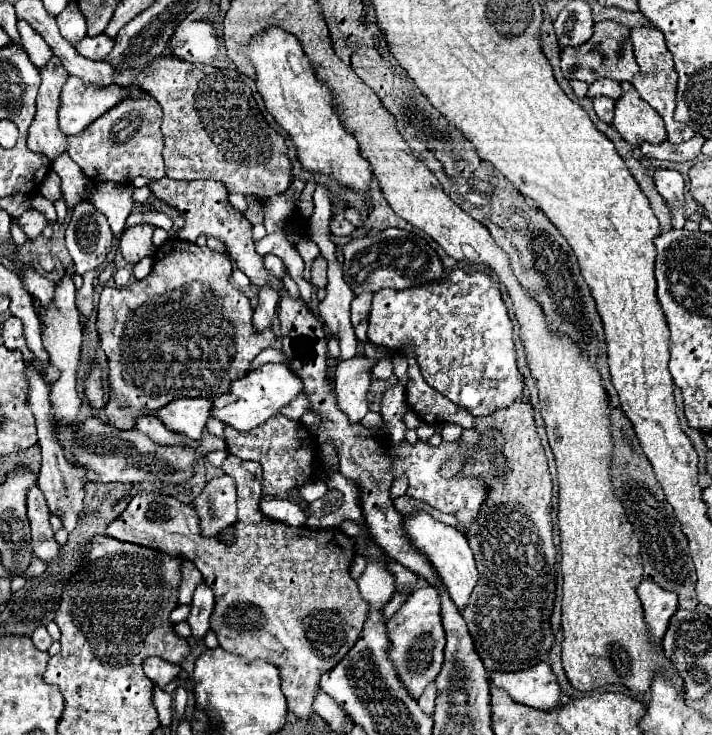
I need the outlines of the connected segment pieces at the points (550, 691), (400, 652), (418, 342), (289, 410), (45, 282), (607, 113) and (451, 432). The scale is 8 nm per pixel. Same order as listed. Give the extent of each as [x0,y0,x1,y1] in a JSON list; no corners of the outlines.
[[490,663,562,709],[386,585,446,699],[368,271,524,417],[282,395,308,419],[24,269,56,305],[594,97,614,123],[442,423,462,441]]

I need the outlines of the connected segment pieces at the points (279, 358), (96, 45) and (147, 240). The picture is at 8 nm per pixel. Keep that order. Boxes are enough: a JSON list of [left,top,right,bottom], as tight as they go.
[[254,349,286,367],[78,33,114,61],[120,225,152,265]]

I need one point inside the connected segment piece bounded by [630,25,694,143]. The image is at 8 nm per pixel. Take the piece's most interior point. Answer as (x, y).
(656, 81)

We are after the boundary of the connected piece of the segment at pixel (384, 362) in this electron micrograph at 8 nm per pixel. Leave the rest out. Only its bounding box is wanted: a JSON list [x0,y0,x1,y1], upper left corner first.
[372,359,392,381]

